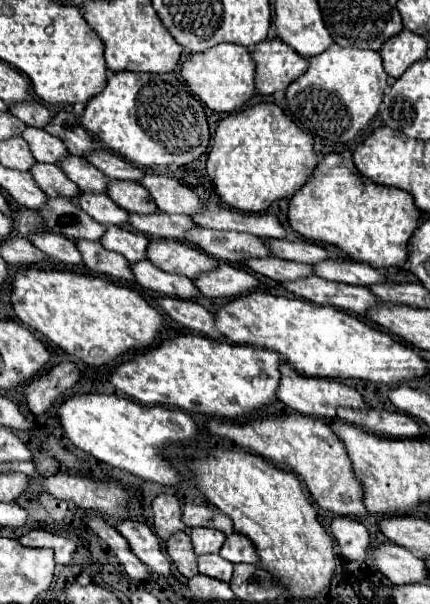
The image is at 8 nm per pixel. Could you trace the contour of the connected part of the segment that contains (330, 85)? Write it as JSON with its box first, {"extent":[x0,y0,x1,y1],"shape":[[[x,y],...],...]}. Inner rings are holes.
{"extent":[285,43,387,143],"shape":[[[333,43],[327,51],[309,59],[307,73],[303,73],[297,83],[291,83],[285,99],[299,127],[317,137],[347,143],[375,117],[385,87],[387,73],[379,53]]]}

